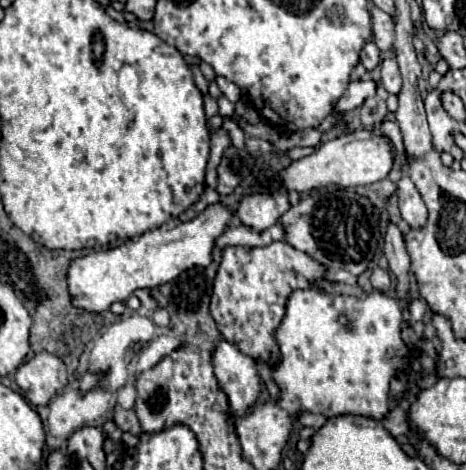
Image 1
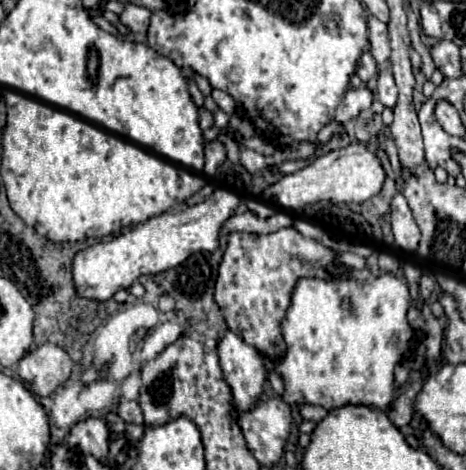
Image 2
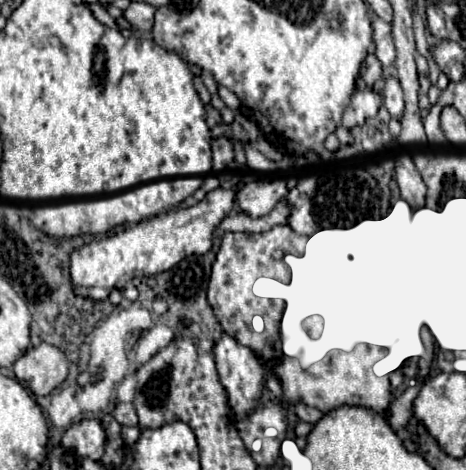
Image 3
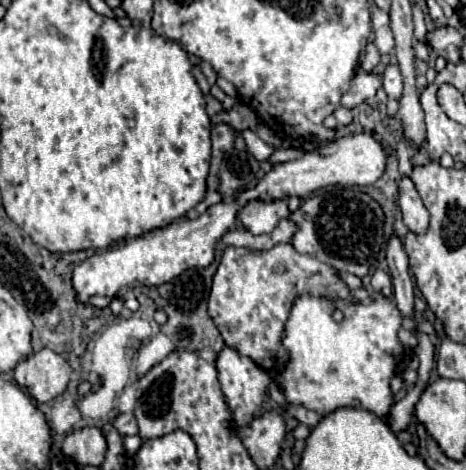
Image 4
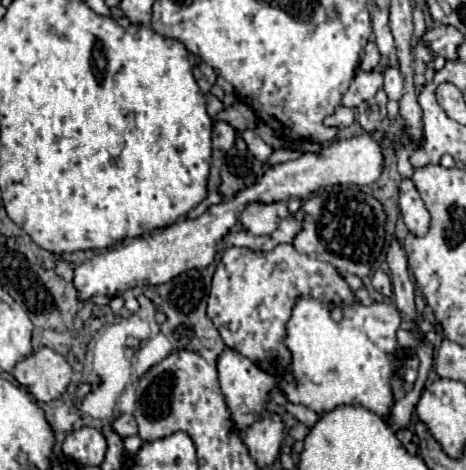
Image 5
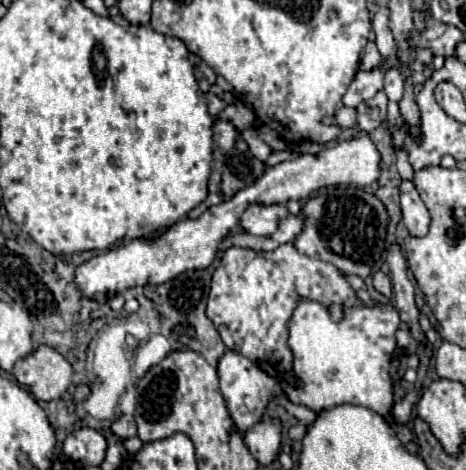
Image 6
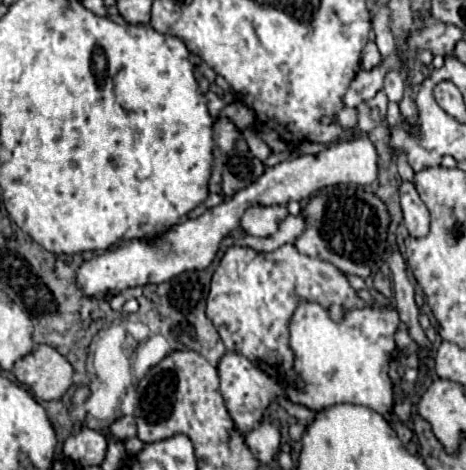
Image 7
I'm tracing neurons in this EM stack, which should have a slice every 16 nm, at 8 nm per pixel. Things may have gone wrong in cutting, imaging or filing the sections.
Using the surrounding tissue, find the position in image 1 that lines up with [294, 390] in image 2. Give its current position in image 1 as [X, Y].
[291, 397]

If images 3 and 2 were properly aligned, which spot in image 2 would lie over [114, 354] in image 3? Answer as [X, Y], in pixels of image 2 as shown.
[119, 352]

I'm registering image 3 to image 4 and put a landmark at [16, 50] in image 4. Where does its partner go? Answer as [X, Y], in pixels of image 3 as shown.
[17, 62]

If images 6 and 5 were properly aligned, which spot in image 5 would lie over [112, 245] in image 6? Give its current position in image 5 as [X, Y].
[112, 245]

